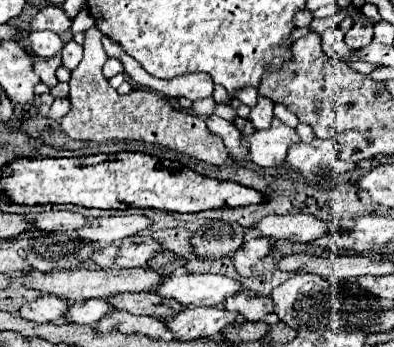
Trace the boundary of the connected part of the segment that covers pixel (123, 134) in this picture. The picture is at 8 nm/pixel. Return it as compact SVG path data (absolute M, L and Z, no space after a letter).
M91 27L85 31L83 59L73 69L68 82L71 111L61 119L63 131L71 139L79 139L79 141L97 141L97 143L123 141L123 139L147 141L147 143L155 143L155 145L163 145L181 153L187 153L211 165L223 165L229 157L229 151L219 137L209 133L205 119L175 109L167 99L163 99L155 91L133 89L127 95L119 95L109 85L109 81L103 77L103 71L101 71L107 61L107 55L101 45L101 37L103 33L97 27Z

